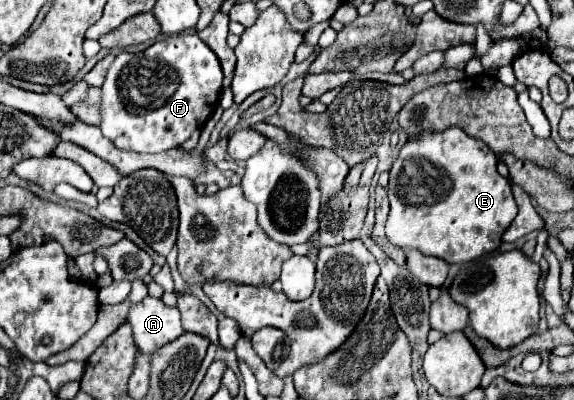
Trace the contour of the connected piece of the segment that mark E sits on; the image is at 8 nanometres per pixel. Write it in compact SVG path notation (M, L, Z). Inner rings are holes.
M447 128L443 132L421 132L411 136L399 150L389 172L389 220L385 234L391 244L403 250L419 250L425 256L447 260L449 264L477 260L499 248L501 236L509 222L517 216L517 204L509 182L497 172L495 152L481 140L467 136L461 128Z

